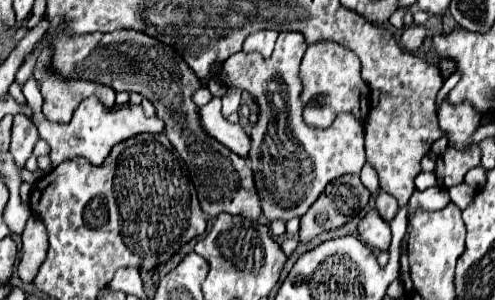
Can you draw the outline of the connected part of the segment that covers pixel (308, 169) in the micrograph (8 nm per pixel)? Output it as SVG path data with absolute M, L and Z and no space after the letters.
M282 31L270 59L262 59L258 53L240 51L230 55L222 67L222 79L226 85L250 91L260 105L260 119L250 134L251 149L255 149L250 159L252 167L259 166L261 144L264 137L270 135L270 173L254 173L262 211L268 221L290 221L296 215L304 215L330 181L346 173L360 175L366 163L364 127L352 115L338 115L338 123L330 129L312 129L302 121L302 83L298 77L298 67L306 49L308 43L302 33Z

